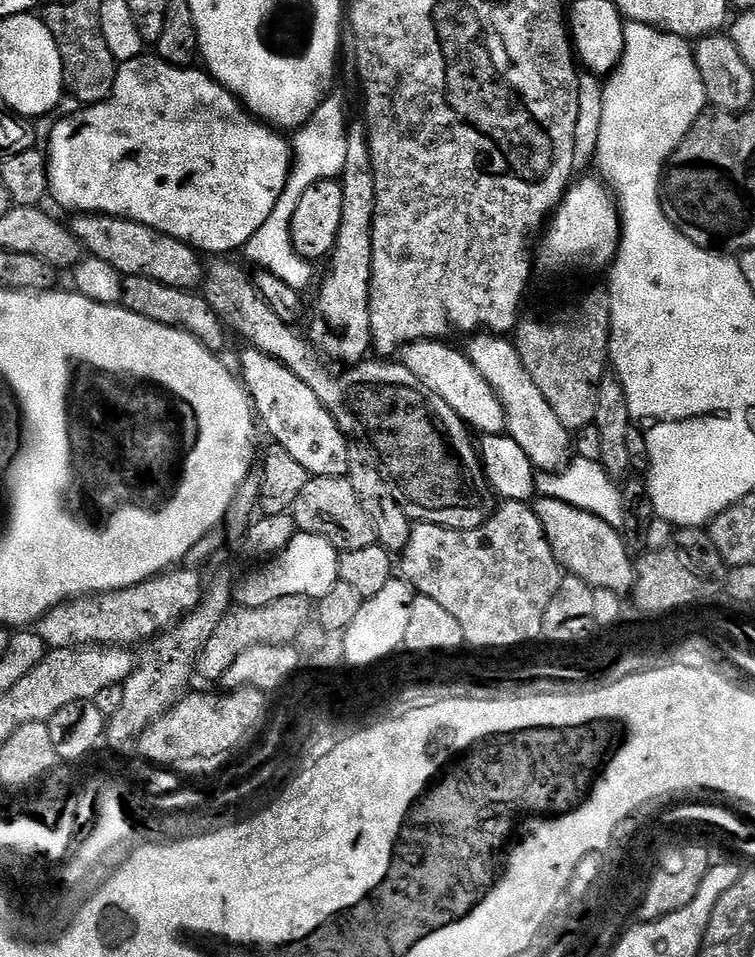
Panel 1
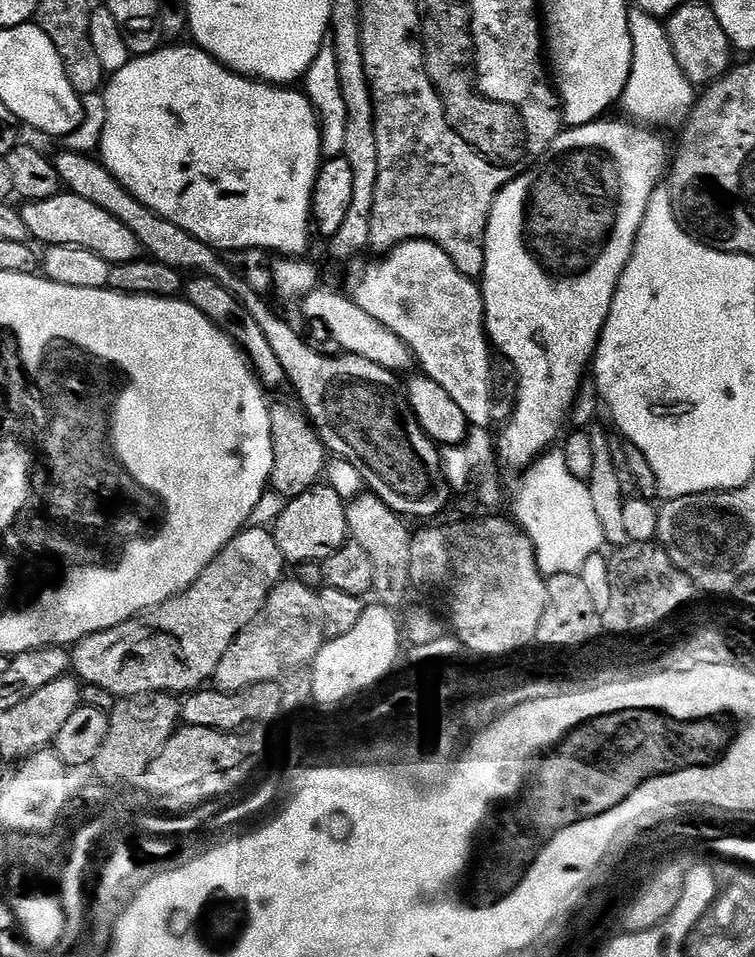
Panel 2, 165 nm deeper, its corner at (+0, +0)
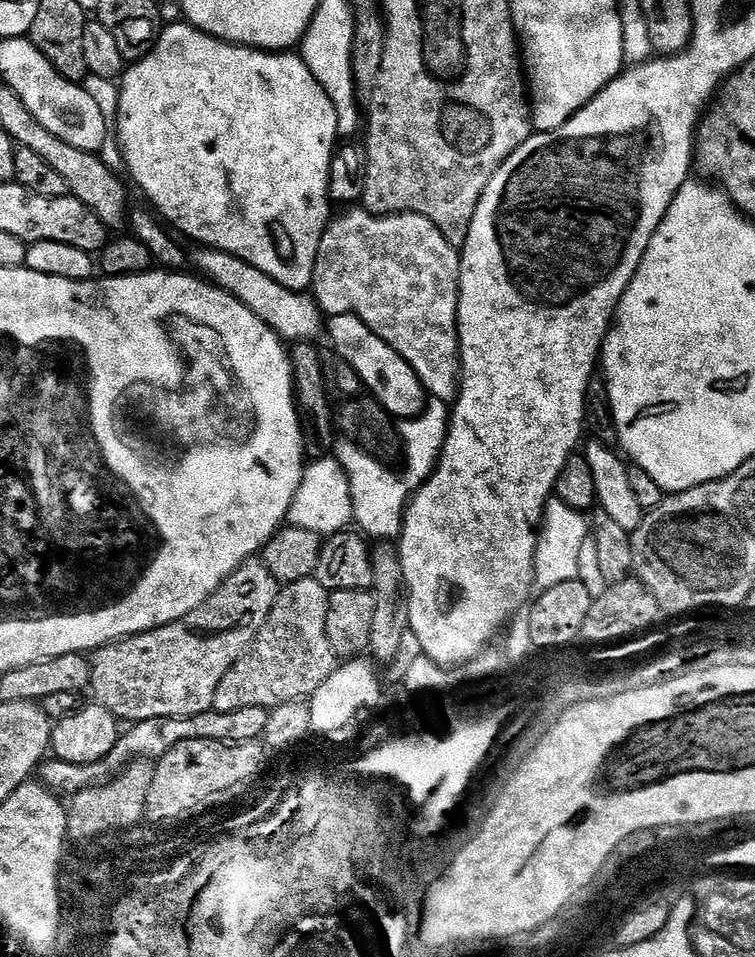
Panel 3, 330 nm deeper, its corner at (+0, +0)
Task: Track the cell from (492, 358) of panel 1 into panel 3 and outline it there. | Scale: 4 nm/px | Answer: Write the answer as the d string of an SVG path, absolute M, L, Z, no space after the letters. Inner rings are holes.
M352 206L335 217L325 230L318 250L311 291L329 317L355 316L366 322L418 374L425 389L445 402L455 401L460 382L460 262L461 253L453 248L430 222L413 212L396 216L374 216L363 206Z

